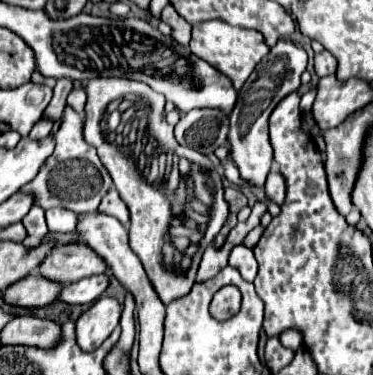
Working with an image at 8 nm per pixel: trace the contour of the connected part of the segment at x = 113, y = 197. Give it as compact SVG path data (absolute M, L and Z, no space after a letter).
M114 187L104 195L104 199L98 205L98 211L104 213L104 215L116 217L124 227L128 227L128 223L130 223L128 221L128 207L124 205L124 201L120 199L120 195Z

